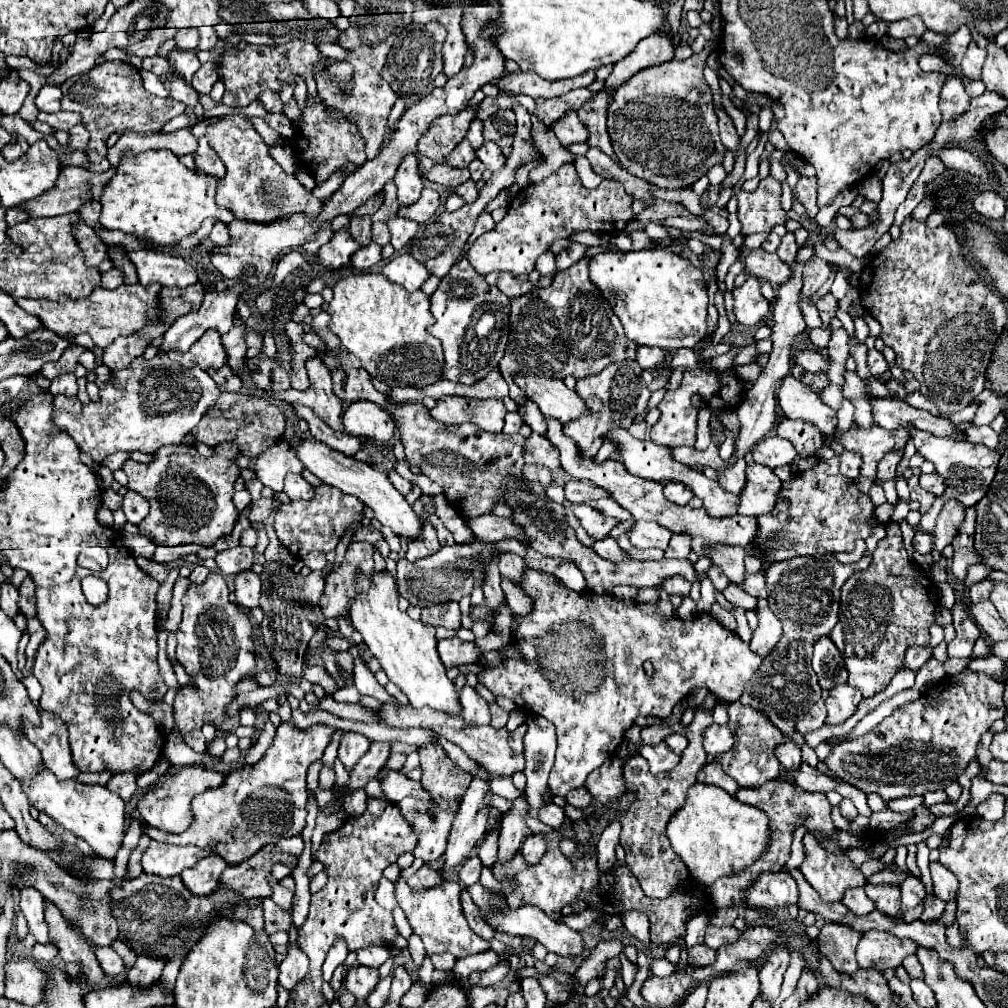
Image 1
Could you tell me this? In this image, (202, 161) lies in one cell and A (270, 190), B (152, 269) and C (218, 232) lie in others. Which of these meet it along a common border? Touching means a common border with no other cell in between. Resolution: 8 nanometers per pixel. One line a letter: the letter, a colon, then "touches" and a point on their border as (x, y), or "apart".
A: touches (217, 155)
B: apart
C: apart

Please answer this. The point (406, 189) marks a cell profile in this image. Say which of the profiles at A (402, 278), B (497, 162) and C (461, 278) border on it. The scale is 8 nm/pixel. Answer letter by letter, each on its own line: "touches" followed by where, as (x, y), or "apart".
A: apart
B: apart
C: apart

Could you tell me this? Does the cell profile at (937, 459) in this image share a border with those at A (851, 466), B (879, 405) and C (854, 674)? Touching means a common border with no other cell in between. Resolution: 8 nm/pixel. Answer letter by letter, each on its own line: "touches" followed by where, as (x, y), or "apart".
A: apart
B: touches (932, 433)
C: apart

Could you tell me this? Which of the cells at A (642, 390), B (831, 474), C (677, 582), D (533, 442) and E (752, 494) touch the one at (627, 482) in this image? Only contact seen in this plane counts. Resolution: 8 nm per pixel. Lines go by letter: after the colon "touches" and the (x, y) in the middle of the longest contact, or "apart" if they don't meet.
A: touches (576, 443)
B: touches (756, 538)
C: apart
D: touches (557, 451)
E: touches (746, 515)

